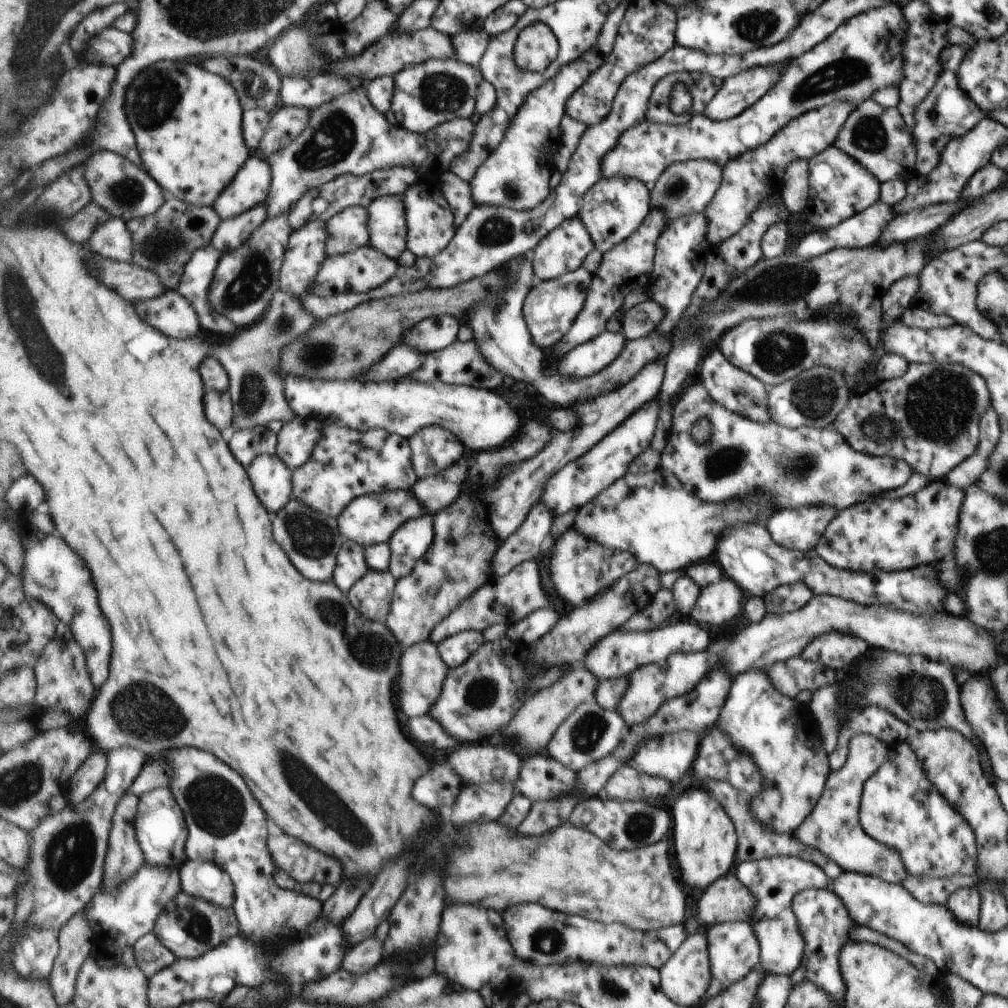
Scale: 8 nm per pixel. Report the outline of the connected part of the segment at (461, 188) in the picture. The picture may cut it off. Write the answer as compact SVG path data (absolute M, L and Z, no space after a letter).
M447 170L441 175L440 181L442 192L452 205L457 223L463 224L477 205L472 197L470 183L465 182L451 170Z

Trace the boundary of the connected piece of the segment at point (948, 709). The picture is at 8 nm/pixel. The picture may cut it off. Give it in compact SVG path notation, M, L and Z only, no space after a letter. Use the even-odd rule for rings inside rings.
M869 647L867 654L860 658L853 668L838 675L837 682L833 686L819 687L812 692L808 707L820 725L821 742L825 752L830 753L835 748L841 728L836 718L836 708L839 703L847 700L854 706L854 710L861 711L867 705L887 709L902 720L911 732L953 729L961 733L968 741L972 741L978 750L984 776L990 782L996 779L984 746L975 738L970 724L964 717L960 705L960 688L950 666L921 655L905 655Z

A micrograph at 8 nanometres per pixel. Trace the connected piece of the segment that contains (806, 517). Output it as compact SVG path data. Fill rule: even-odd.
M804 505L796 509L781 509L763 525L778 545L807 552L813 550L836 516L837 512L831 505Z

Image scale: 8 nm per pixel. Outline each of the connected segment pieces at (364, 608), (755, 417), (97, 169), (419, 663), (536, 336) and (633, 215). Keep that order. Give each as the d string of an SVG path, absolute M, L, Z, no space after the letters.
M370 570L347 595L363 616L369 616L369 619L377 622L386 622L392 611L397 585L398 580L390 570Z
M717 347L707 350L695 377L701 378L701 384L706 388L709 398L729 412L737 413L757 423L771 424L767 386L739 367L733 366Z
M115 151L96 152L83 164L83 172L91 189L93 202L102 206L113 217L124 221L144 219L155 214L169 197L164 188L143 167Z
M430 638L405 649L401 674L401 712L407 718L429 715L444 690L450 666L441 656L440 648Z
M585 268L568 272L552 281L537 281L524 302L524 317L532 332L533 342L547 350L560 343L584 310L595 274Z
M603 177L591 191L585 195L579 217L596 241L601 253L607 252L627 239L648 216L651 208L650 187L631 177Z

